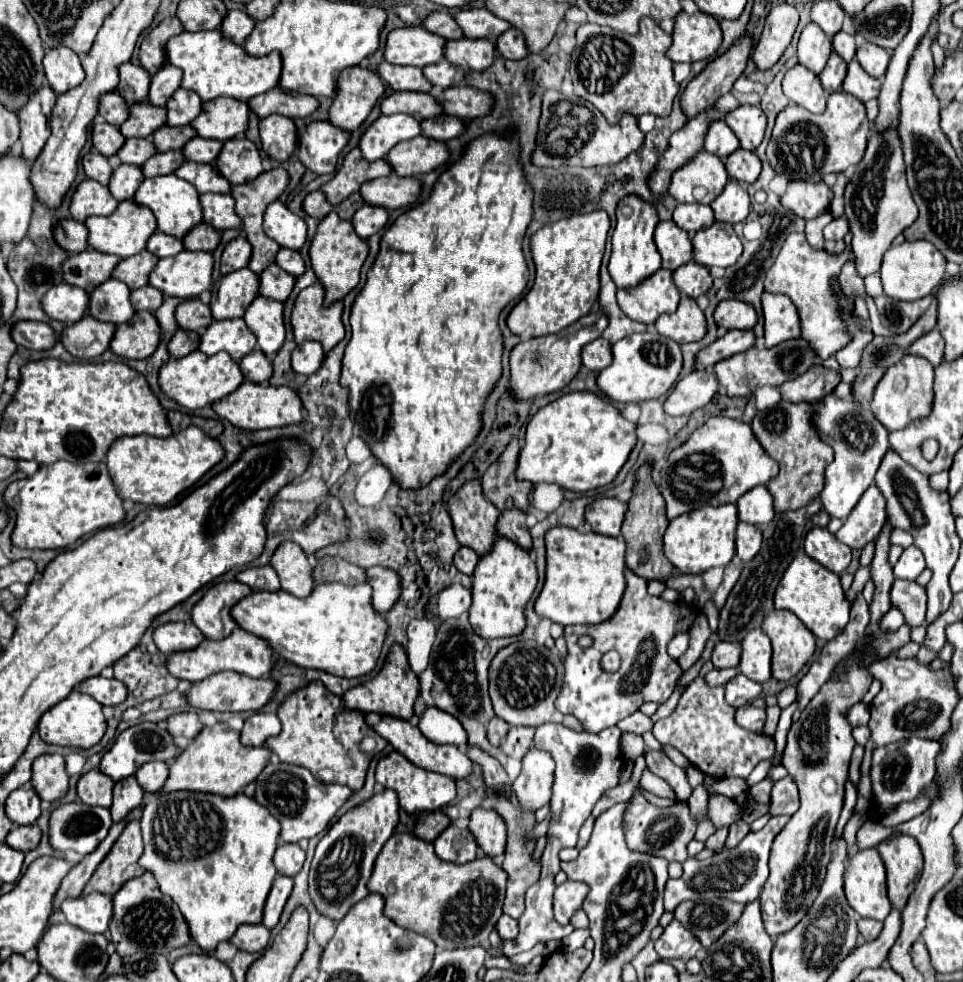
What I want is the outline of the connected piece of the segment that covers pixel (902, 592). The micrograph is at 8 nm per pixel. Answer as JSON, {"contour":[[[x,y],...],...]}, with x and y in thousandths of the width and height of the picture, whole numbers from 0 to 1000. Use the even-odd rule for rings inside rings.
{"contour":[[[930,590],[926,596],[924,610],[926,610],[926,616],[930,616],[939,624],[939,630],[945,638],[962,634],[964,608],[962,608],[962,600],[951,592]]]}

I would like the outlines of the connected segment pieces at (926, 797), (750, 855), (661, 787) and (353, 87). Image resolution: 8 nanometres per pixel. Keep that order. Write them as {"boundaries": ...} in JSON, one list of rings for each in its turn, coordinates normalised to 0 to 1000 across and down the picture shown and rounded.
{"boundaries":[[[[972,795],[968,797],[968,801],[964,801],[964,805],[960,805],[960,810],[955,810],[955,814],[949,814],[949,816],[943,816],[943,818],[935,818],[935,822],[930,822],[930,826],[926,830],[918,832],[916,838],[920,842],[935,840],[935,838],[947,834],[949,830],[955,830],[960,824],[964,824],[968,814],[972,814]]],[[[808,830],[802,832],[795,842],[791,842],[789,846],[777,848],[768,860],[764,865],[758,867],[758,871],[741,871],[737,875],[725,877],[714,873],[710,877],[710,891],[706,895],[696,895],[692,899],[692,907],[690,907],[690,926],[692,928],[700,928],[708,918],[725,918],[725,915],[758,915],[758,918],[766,918],[766,920],[777,920],[781,915],[789,913],[789,907],[793,903],[793,897],[798,895],[798,871],[800,871],[800,863],[804,852],[810,848],[810,844],[816,838],[816,830]]],[[[673,783],[667,785],[667,793],[665,793],[665,797],[667,797],[669,803],[673,803],[675,808],[679,808],[679,810],[683,810],[683,812],[696,812],[696,814],[700,814],[698,803],[694,801],[694,797],[690,797],[690,793],[681,791],[681,789],[675,787]]],[[[359,68],[351,78],[349,99],[343,107],[345,127],[359,133],[372,131],[397,97],[399,85],[388,72]]]]}

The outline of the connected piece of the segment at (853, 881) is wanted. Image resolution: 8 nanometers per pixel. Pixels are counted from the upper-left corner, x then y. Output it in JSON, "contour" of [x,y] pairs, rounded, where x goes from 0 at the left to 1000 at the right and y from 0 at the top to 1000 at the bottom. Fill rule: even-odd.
{"contour":[[[910,863],[891,867],[883,873],[876,889],[881,920],[893,934],[918,938],[926,926],[920,911],[920,885]]]}

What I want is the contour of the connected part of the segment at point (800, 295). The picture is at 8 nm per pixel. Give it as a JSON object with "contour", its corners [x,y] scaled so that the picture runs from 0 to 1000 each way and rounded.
{"contour":[[[822,237],[814,245],[804,272],[798,276],[793,294],[800,298],[814,298],[822,304],[822,309],[829,315],[831,331],[833,331],[833,343],[843,349],[847,355],[849,366],[860,366],[864,359],[868,359],[872,353],[876,353],[883,347],[883,341],[879,337],[879,331],[870,323],[870,307],[860,296],[862,294],[862,282],[870,280],[874,270],[883,264],[883,258],[860,258],[860,256],[847,256],[839,249],[835,237]]]}

